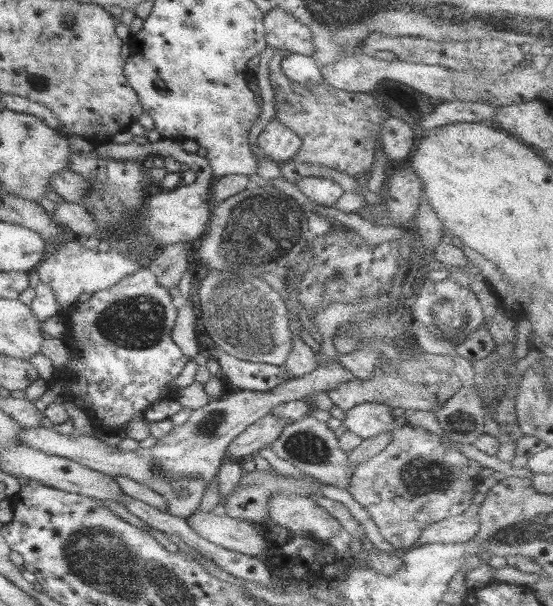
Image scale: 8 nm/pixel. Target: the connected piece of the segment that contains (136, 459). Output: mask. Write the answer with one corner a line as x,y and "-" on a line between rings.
340,363
318,366
311,373
290,379
288,383
266,392
241,390
232,393
228,399
215,399
208,405
194,409
183,425
174,426
152,447
137,450
121,450
118,445
101,441
98,435
64,435
52,428
23,427
21,441
30,447
50,455
64,457
93,471
114,476
128,477
147,485
152,491
165,497
167,512
180,518
188,518
199,510
206,487
219,473
224,462
226,448
240,433
257,419
264,417
274,407
293,400
303,400
316,392
340,390
342,384
355,379

